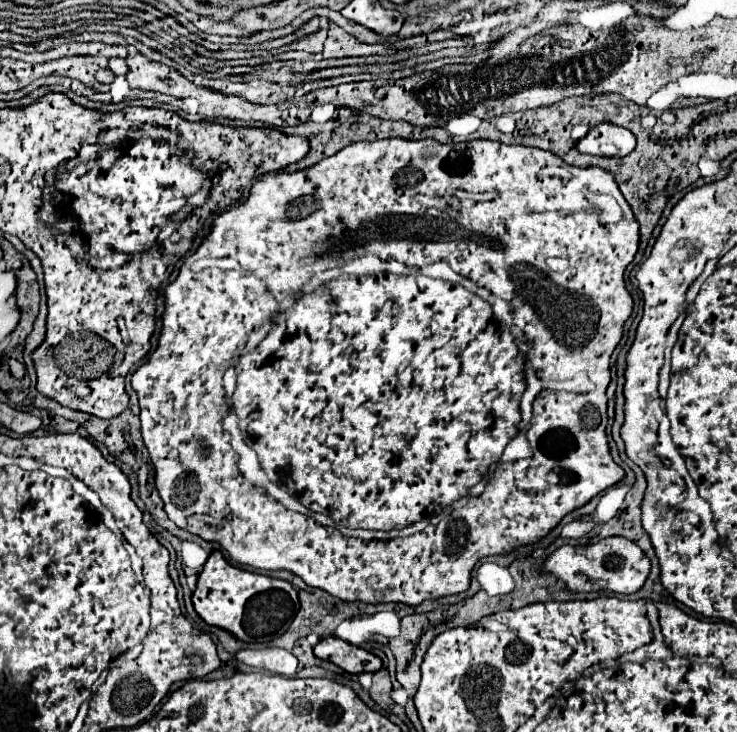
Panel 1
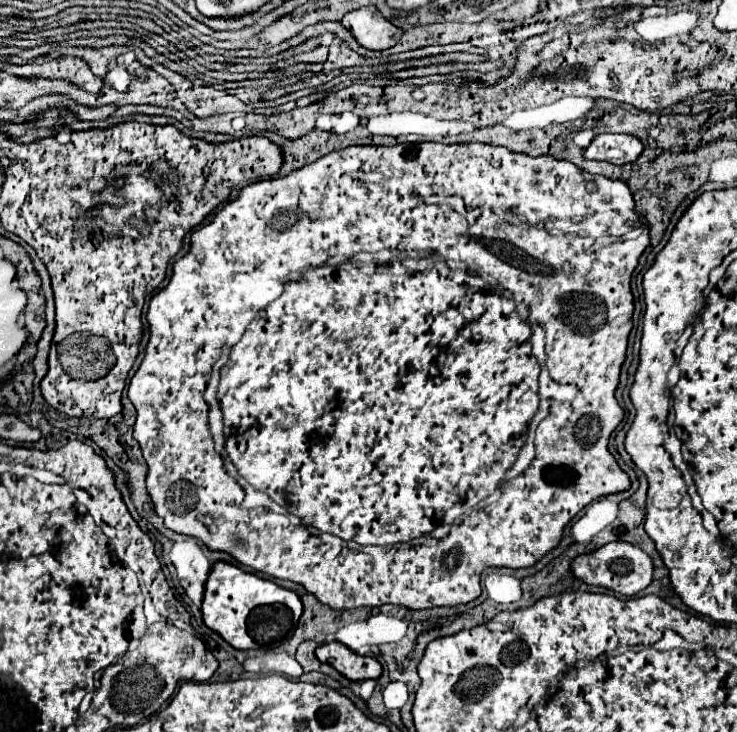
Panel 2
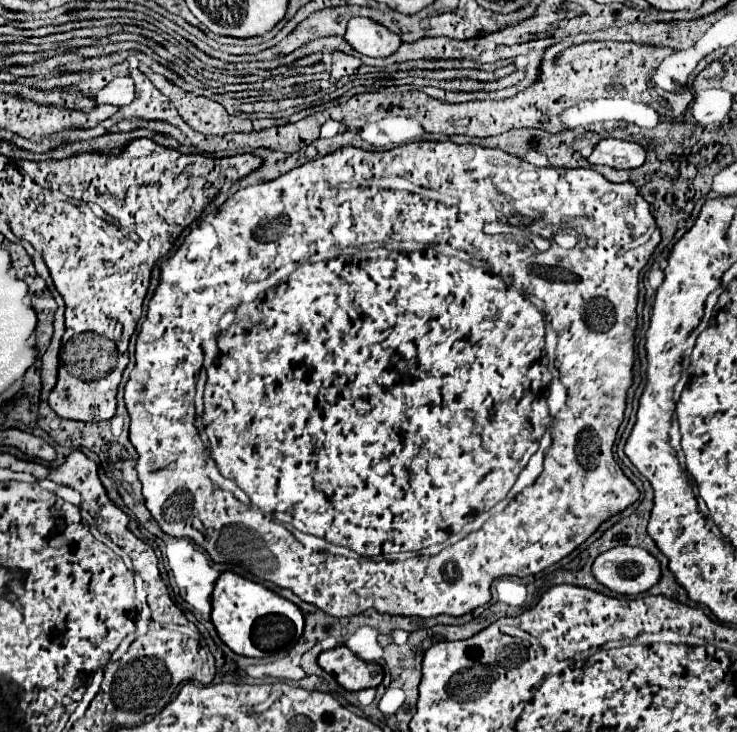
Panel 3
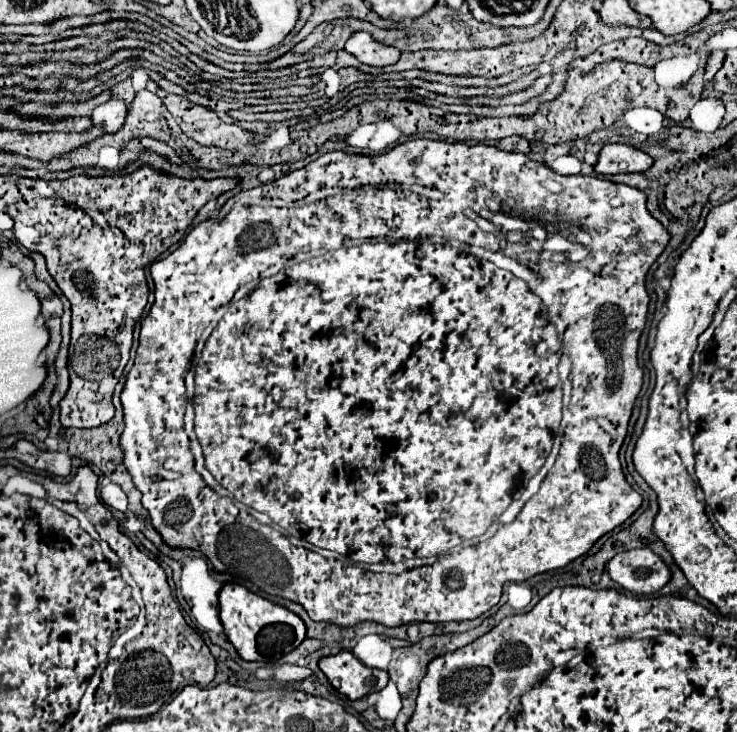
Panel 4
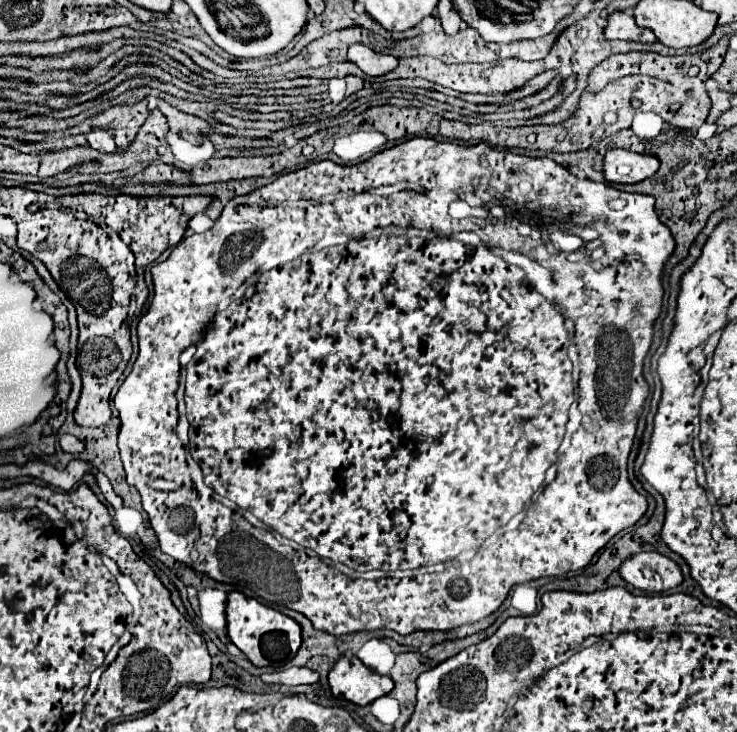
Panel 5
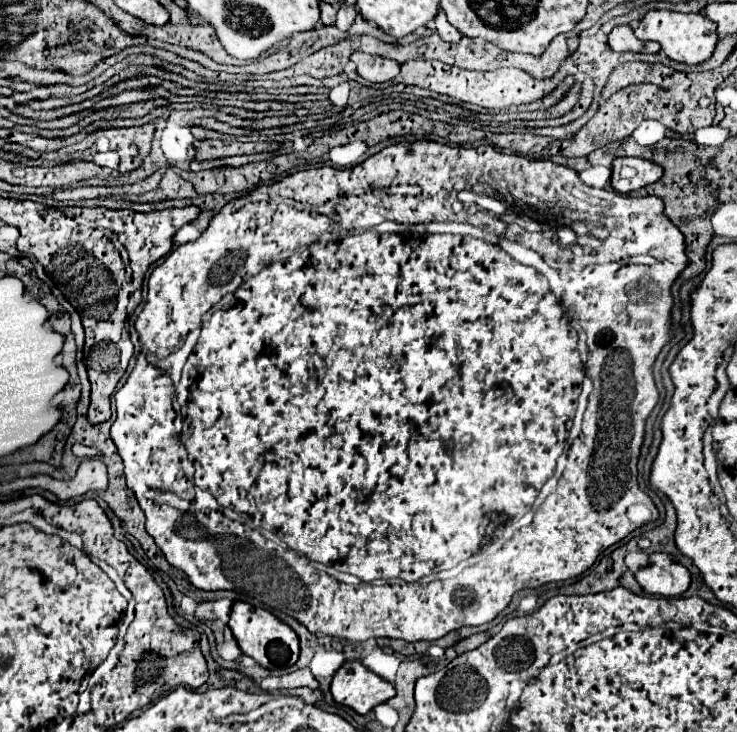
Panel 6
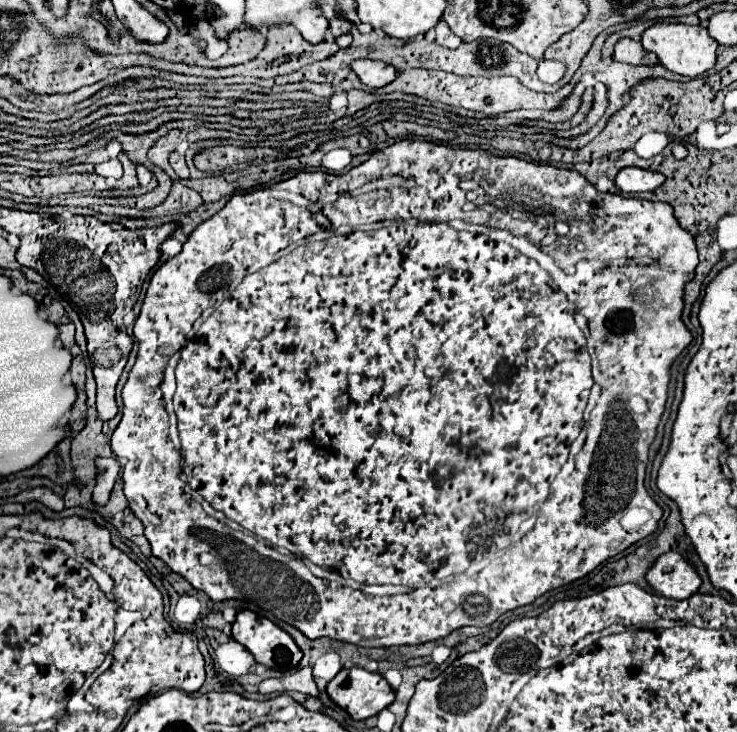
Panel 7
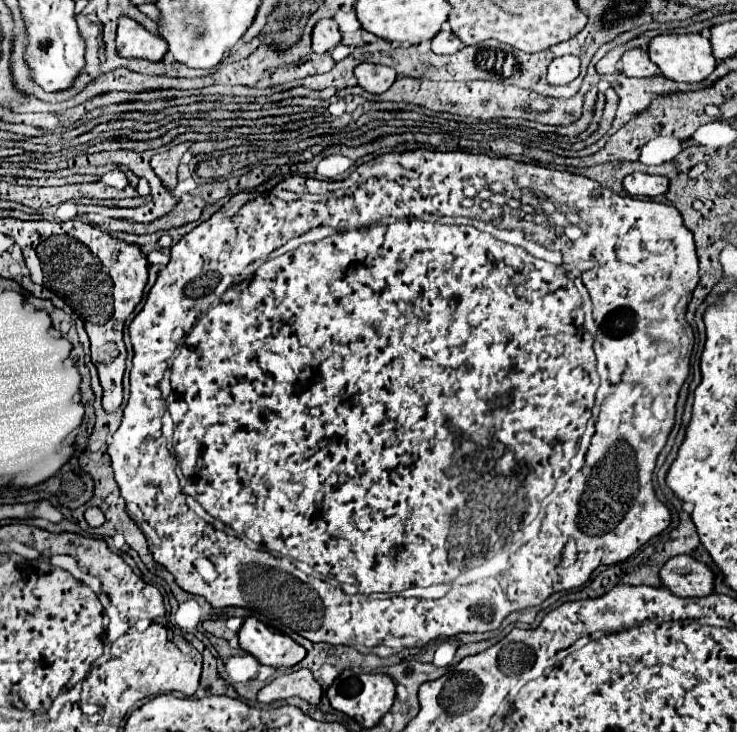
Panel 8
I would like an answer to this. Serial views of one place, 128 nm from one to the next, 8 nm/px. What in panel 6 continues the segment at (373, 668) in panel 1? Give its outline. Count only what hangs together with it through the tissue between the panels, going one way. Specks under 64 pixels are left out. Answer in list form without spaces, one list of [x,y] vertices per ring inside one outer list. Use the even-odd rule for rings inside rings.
[[[358,660],[344,662],[332,678],[332,696],[338,704],[352,708],[358,714],[368,714],[382,702],[396,696],[390,682],[382,680]]]

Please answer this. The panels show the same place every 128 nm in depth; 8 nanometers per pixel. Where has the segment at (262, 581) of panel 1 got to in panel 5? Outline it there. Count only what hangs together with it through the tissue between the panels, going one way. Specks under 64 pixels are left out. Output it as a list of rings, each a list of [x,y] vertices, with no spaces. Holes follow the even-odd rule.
[[[240,592],[228,594],[226,620],[228,620],[228,638],[232,640],[232,644],[236,644],[246,654],[246,658],[254,666],[282,668],[296,656],[296,652],[302,644],[300,626],[292,618],[260,604],[254,598],[246,598]]]

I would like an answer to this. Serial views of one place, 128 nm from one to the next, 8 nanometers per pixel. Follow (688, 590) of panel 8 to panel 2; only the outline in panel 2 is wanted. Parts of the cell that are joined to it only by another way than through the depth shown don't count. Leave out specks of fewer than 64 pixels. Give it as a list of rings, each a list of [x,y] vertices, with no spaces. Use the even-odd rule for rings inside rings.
[[[610,542],[592,554],[578,556],[572,562],[572,570],[574,570],[574,576],[586,584],[602,586],[602,588],[614,590],[614,592],[624,594],[624,596],[634,596],[652,582],[654,564],[642,548],[632,546],[632,544],[624,544],[624,542]]]

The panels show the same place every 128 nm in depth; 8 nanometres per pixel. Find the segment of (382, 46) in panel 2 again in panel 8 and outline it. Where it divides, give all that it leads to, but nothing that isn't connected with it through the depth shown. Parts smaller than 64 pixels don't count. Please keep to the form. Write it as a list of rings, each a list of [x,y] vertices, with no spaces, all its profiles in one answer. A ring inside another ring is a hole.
[[[362,62],[356,66],[354,76],[358,80],[358,86],[364,88],[370,94],[382,94],[386,92],[394,80],[396,80],[396,72],[388,66],[376,66],[370,62]]]

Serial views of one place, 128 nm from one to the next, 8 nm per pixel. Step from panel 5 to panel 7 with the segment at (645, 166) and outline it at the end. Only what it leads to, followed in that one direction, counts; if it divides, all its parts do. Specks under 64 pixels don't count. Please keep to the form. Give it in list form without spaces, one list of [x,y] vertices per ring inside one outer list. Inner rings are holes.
[[[624,168],[616,176],[616,186],[624,194],[636,194],[636,192],[652,192],[664,184],[664,176],[652,170],[642,168]]]

